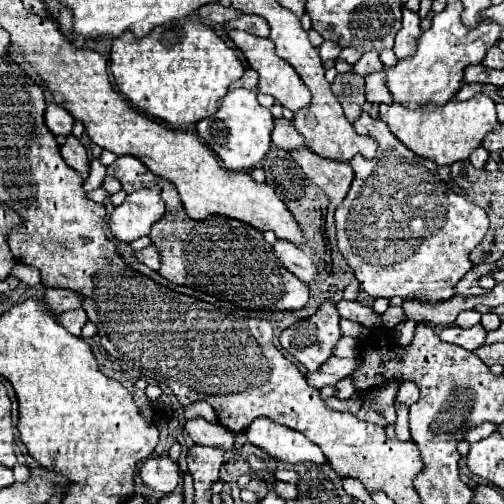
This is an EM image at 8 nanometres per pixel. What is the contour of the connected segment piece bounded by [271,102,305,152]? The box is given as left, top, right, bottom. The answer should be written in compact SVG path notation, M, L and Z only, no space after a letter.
M275 102L275 106L271 108L273 118L275 118L275 130L273 130L273 144L277 148L283 148L287 152L291 150L299 150L305 146L305 138L295 130L295 126L281 116L281 104Z

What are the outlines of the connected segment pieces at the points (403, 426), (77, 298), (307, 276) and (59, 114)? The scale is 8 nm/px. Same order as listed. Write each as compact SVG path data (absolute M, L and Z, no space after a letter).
M401 402L395 406L397 408L397 422L395 422L395 434L403 440L409 440L409 406L403 406Z
M47 288L45 290L47 304L55 314L63 314L67 310L77 310L83 308L83 296L73 292L73 290L63 290L63 288Z
M277 240L273 244L273 248L275 248L277 258L283 262L283 266L289 272L293 272L297 278L301 278L303 282L309 284L319 276L319 270L315 266L315 262L305 252L301 252L295 244L291 244L287 240Z
M49 104L45 110L45 124L53 134L69 134L71 126L73 126L73 116L69 112L65 112L61 106L57 104Z

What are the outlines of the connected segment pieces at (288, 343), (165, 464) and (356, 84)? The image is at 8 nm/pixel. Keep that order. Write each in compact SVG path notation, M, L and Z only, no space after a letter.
M323 304L311 318L305 318L283 330L279 342L309 372L317 372L333 356L341 336L335 306Z
M149 458L139 472L145 486L169 494L179 484L179 466L171 458Z
M347 72L347 74L337 74L335 82L331 84L333 94L337 96L339 104L345 110L345 118L353 124L361 116L361 106L367 100L365 98L365 82L363 78Z

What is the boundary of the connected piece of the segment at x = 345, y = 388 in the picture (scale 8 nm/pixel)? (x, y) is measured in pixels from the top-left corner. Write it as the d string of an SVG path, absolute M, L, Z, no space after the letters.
M347 376L337 382L337 398L351 398L355 394L355 378Z

